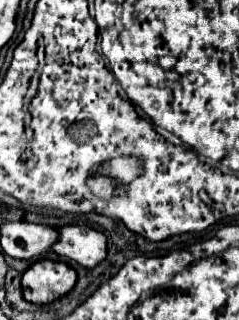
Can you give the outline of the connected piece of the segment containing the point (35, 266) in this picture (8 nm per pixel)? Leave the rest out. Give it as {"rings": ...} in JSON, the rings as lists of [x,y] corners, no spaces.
{"rings":[[[37,260],[21,276],[21,288],[25,300],[33,304],[53,302],[73,290],[77,272],[57,260]]]}

